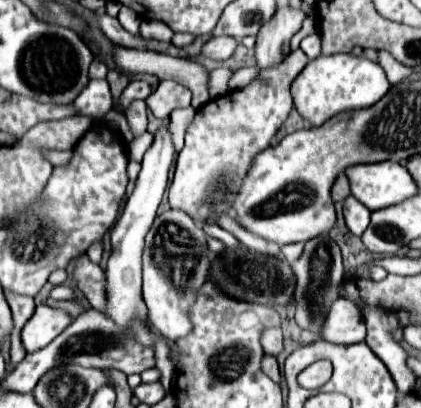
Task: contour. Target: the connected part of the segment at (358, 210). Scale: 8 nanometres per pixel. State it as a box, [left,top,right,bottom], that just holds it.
[344,196,370,236]

